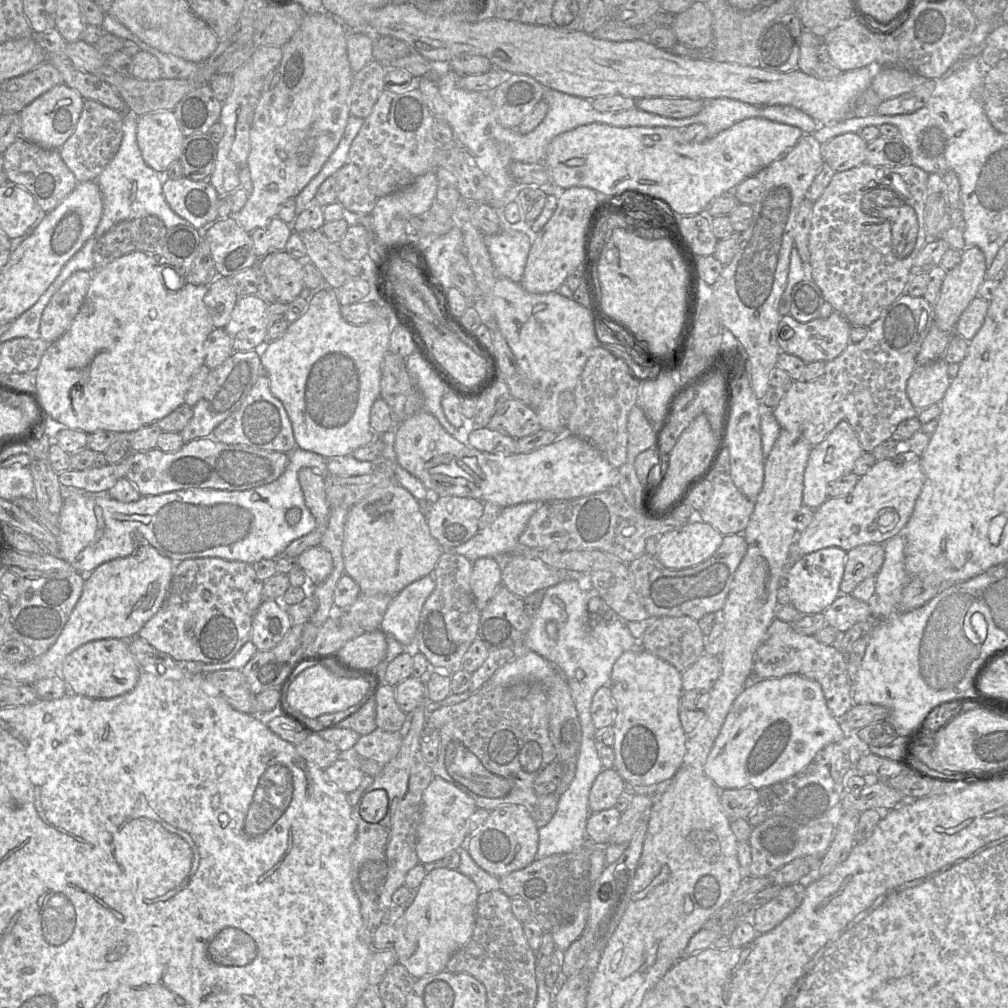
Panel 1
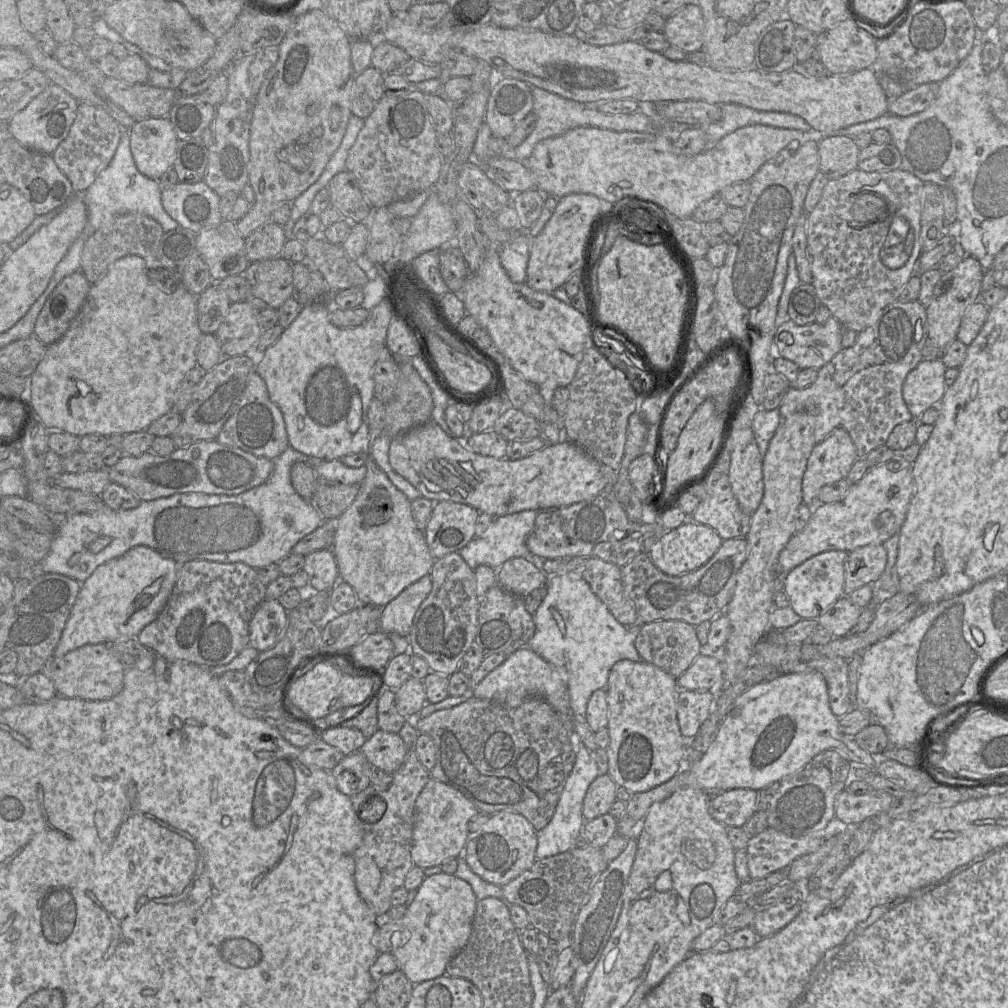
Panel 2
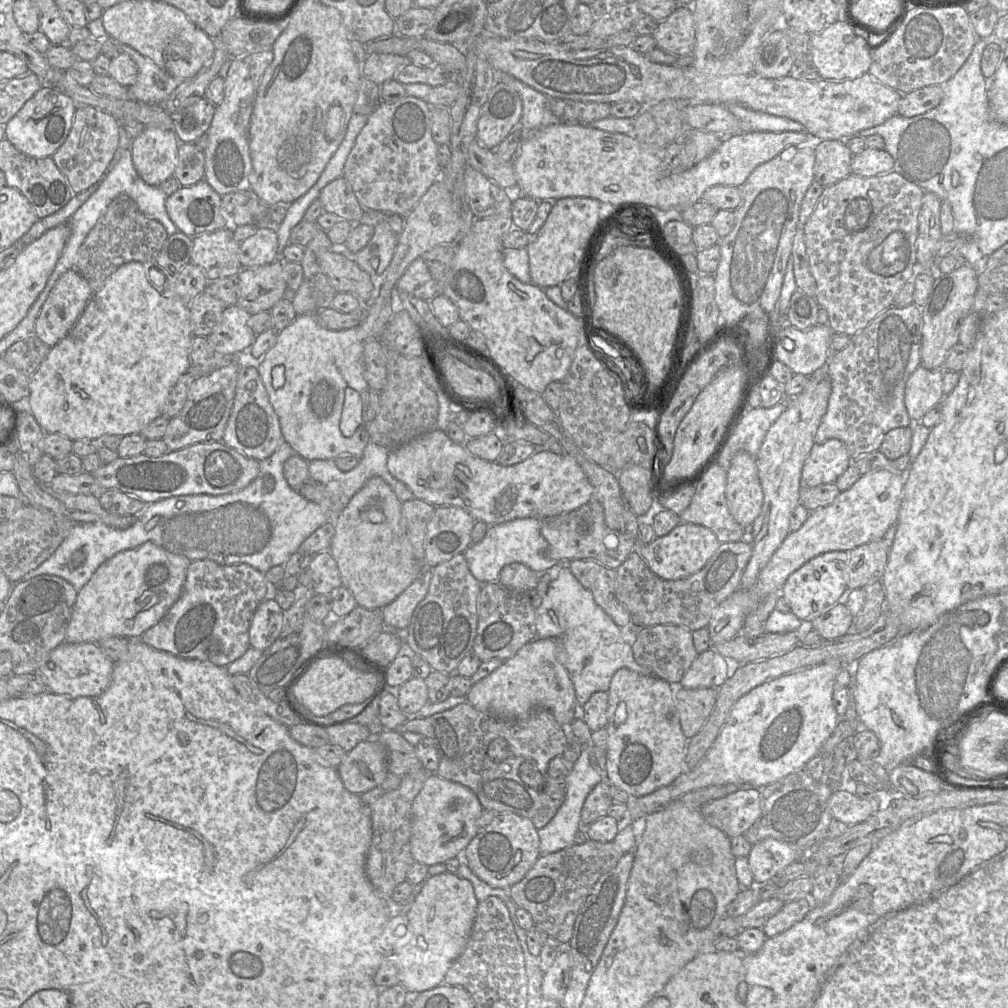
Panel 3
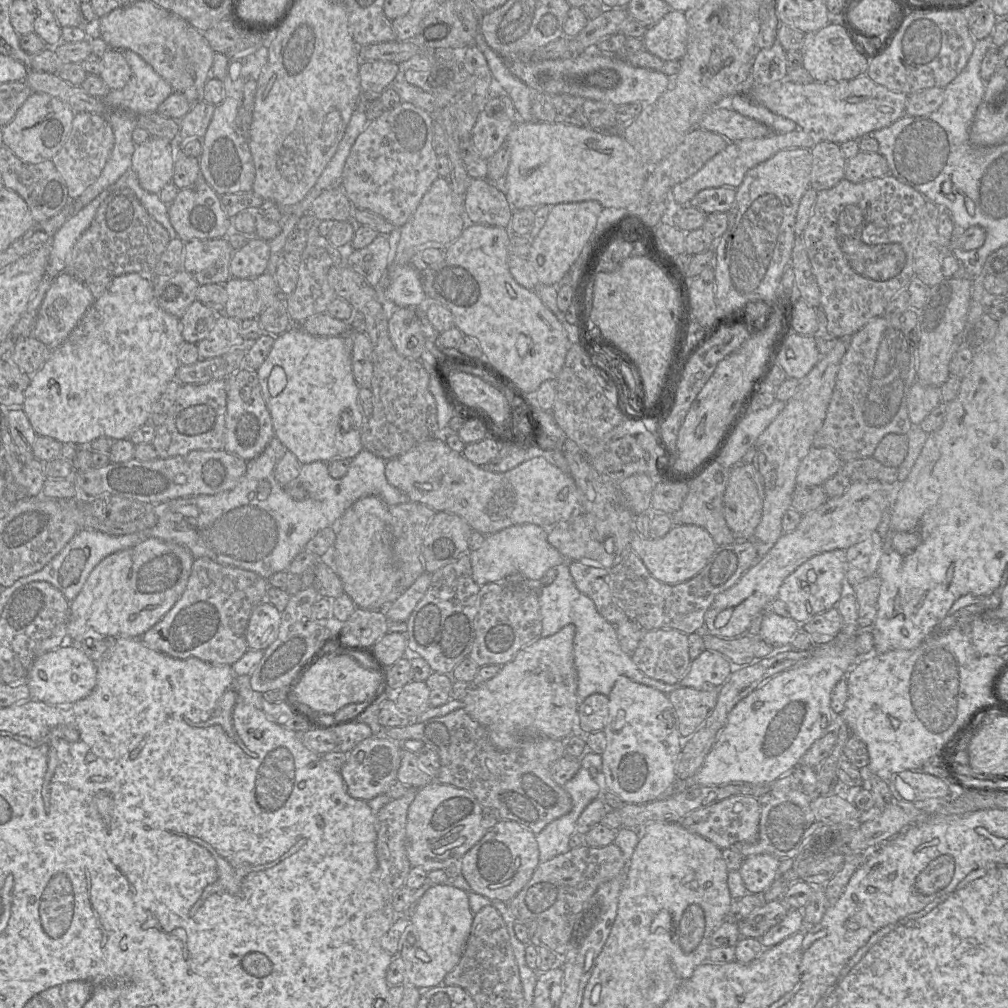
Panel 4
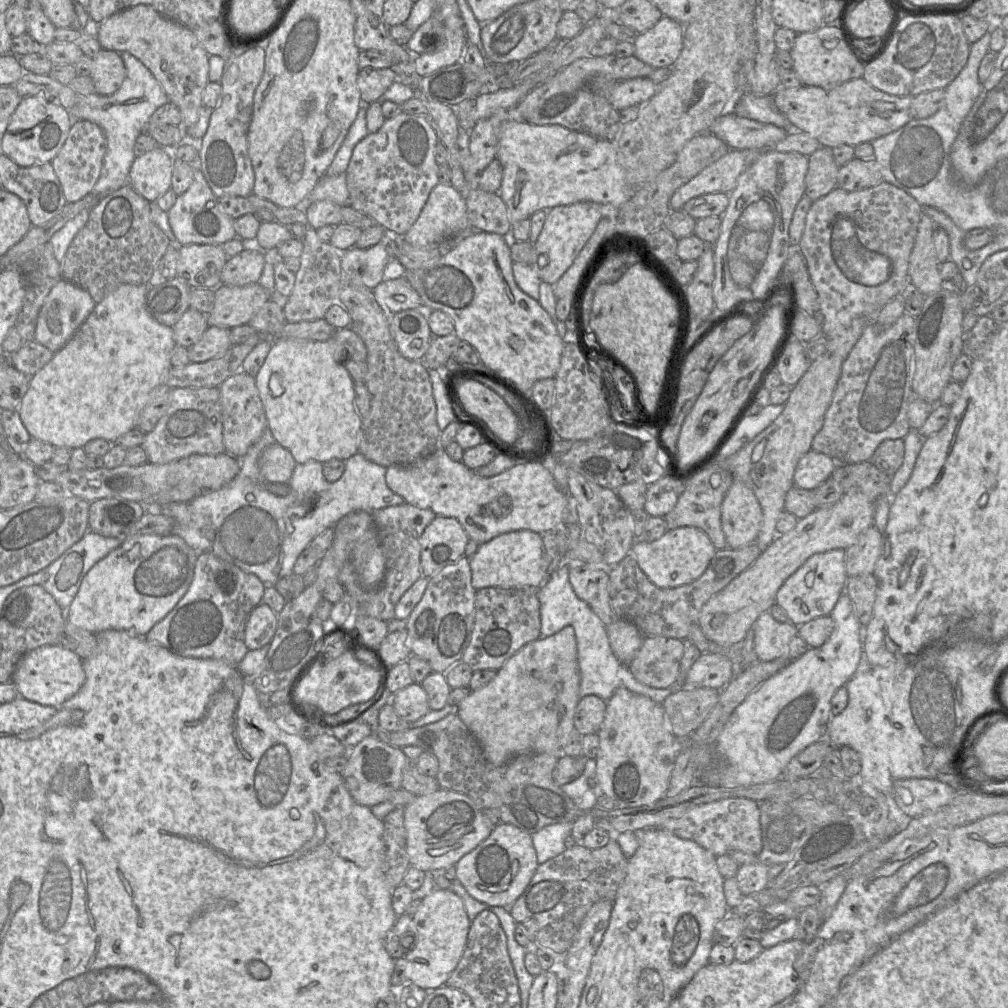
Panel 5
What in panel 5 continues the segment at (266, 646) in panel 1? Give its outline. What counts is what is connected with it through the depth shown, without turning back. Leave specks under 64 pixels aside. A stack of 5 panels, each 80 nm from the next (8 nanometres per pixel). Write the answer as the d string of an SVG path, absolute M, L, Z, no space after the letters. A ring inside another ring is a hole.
M267 604L254 607L245 626L245 645L248 650L256 650L269 644L275 634L278 615Z

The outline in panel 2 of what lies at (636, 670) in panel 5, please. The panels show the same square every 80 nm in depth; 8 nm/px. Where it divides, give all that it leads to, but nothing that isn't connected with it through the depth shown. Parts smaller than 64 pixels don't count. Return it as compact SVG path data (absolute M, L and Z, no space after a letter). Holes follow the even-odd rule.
M658 620L642 624L635 639L635 647L643 661L661 668L675 679L704 651L697 638L695 626L681 620Z

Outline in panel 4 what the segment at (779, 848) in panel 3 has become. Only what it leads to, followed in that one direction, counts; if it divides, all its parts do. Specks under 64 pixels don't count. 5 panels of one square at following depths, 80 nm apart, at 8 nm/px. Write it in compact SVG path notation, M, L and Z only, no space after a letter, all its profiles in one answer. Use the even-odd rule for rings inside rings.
M768 854L751 855L743 859L738 870L750 893L762 893L778 876L780 859Z

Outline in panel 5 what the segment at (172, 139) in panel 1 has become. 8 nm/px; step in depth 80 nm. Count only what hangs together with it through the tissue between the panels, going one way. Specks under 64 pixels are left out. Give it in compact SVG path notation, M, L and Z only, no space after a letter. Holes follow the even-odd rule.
M163 147L137 156L129 172L128 184L149 202L157 201L171 189L173 160L171 150Z

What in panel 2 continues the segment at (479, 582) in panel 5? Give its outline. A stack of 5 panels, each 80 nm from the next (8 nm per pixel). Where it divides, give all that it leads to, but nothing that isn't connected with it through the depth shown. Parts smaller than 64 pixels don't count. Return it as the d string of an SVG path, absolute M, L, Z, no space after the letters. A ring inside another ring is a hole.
M524 510L494 517L486 531L481 536L474 537L458 553L473 570L482 564L498 570L505 561L515 557L523 557L542 570L542 562L545 559L532 554L526 545L526 540L533 530L536 515L535 510Z

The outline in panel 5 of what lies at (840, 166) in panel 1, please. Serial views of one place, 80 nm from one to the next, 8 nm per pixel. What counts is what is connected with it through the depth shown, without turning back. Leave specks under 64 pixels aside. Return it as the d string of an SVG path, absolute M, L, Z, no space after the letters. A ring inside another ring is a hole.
M821 146L808 156L808 171L805 176L805 195L815 201L837 187L839 168L833 148Z

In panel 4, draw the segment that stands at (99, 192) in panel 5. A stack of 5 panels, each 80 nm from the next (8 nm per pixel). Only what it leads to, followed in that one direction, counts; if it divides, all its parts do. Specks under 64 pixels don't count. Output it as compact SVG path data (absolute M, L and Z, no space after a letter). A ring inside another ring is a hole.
M127 49L121 50L121 53L130 66L131 77L122 89L110 90L102 98L106 107L106 112L102 116L105 117L113 129L115 143L99 178L87 187L78 198L70 200L73 201L74 213L80 211L100 193L112 186L127 170L131 169L132 155L136 147L132 139L132 133L138 126L138 116L156 112L158 107L174 92L171 85L138 54Z

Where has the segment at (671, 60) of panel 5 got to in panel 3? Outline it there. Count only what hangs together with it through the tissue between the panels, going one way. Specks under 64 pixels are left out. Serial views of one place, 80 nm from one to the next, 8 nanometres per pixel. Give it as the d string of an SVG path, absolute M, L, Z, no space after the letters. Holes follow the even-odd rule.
M679 5L652 33L657 48L674 56L691 54L696 43L696 30L691 5Z

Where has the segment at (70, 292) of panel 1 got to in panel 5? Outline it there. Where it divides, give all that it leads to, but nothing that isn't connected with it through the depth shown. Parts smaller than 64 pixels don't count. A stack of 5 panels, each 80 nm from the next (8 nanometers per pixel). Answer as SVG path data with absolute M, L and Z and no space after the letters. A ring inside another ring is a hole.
M60 279L51 288L39 310L35 325L34 340L52 352L57 352L76 333L91 314L95 305L95 301L88 291L65 279Z

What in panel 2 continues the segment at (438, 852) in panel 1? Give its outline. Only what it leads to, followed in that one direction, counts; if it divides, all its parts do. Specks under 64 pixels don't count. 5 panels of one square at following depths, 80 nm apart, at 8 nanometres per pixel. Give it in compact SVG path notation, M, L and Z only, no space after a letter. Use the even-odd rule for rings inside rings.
M429 778L415 802L415 824L411 840L411 858L422 869L441 865L446 859L464 857L464 846L469 838L468 823L477 814L476 806L459 790L434 778Z

